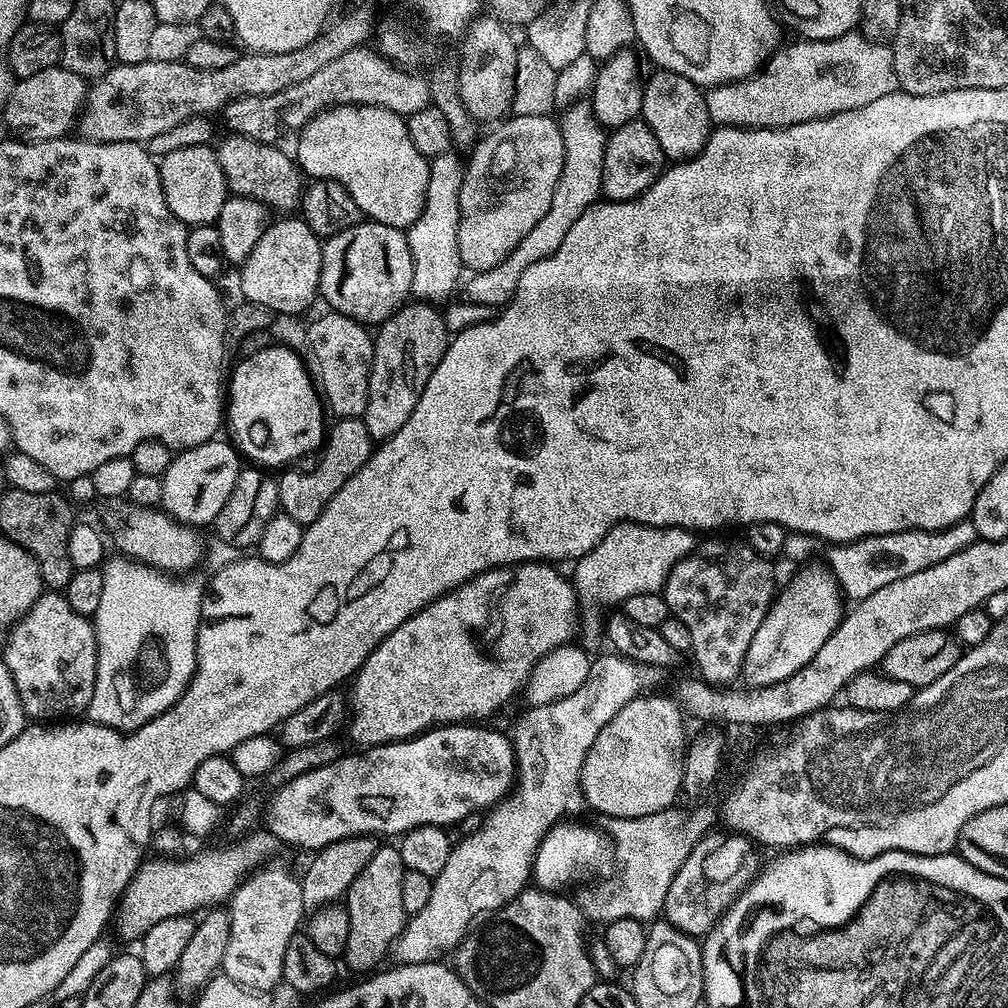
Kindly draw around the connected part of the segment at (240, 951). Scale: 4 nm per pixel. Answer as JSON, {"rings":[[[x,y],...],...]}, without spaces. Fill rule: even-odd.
{"rings":[[[276,864],[263,868],[241,880],[227,901],[229,942],[222,972],[234,982],[253,988],[255,992],[271,993],[272,987],[283,981],[282,958],[286,958],[290,938],[301,931],[306,909],[297,873],[287,872]]]}

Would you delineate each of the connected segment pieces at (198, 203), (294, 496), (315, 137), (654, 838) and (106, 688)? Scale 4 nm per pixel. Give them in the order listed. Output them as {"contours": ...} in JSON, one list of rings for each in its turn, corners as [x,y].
{"contours":[[[[186,146],[186,150],[174,150],[171,154],[159,157],[162,194],[166,194],[166,206],[185,226],[215,224],[222,206],[229,198],[226,174],[222,172],[222,162],[218,162],[216,148]]],[[[340,418],[335,423],[336,425],[333,428],[331,425],[327,429],[326,439],[323,441],[322,447],[315,457],[315,459],[317,458],[316,465],[309,472],[288,472],[292,470],[284,470],[281,471],[284,473],[279,473],[278,476],[278,483],[280,485],[279,511],[285,512],[287,516],[294,518],[294,522],[305,526],[316,521],[318,514],[322,514],[322,510],[326,510],[330,498],[334,498],[334,494],[338,494],[338,490],[342,490],[342,486],[346,486],[346,482],[350,482],[350,478],[354,478],[354,474],[358,474],[358,470],[362,470],[362,466],[372,456],[374,451],[373,438],[366,430],[363,419]]],[[[347,104],[337,108],[325,108],[309,124],[299,129],[299,136],[294,159],[301,173],[312,180],[333,180],[341,184],[350,194],[350,198],[358,202],[361,213],[369,221],[406,230],[416,221],[418,214],[422,214],[422,206],[426,202],[430,160],[414,150],[405,117],[385,108]]],[[[704,800],[699,801],[695,805],[697,808],[688,817],[671,808],[658,814],[643,815],[642,818],[609,819],[606,832],[614,845],[614,860],[618,865],[615,869],[616,877],[597,888],[581,890],[578,903],[585,921],[607,922],[618,918],[653,921],[663,911],[674,874],[681,868],[697,841],[711,831],[706,803]]],[[[109,559],[102,568],[102,599],[94,617],[98,654],[96,681],[94,698],[90,698],[86,716],[91,723],[129,733],[171,708],[195,676],[196,631],[200,625],[202,588],[201,585],[199,588],[196,584],[180,582],[178,578],[169,578],[129,559],[119,559]]]]}

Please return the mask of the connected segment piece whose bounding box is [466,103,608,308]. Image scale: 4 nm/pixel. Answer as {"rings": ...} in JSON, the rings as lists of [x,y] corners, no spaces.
{"rings":[[[587,103],[572,108],[559,121],[562,134],[562,142],[565,143],[565,161],[562,164],[561,177],[554,189],[554,198],[551,199],[550,210],[539,219],[538,224],[515,246],[512,253],[501,262],[485,272],[475,273],[468,284],[467,299],[474,303],[485,304],[496,308],[503,306],[511,300],[516,293],[518,278],[534,262],[542,262],[542,258],[550,258],[558,246],[562,246],[566,233],[569,232],[574,222],[586,214],[586,210],[592,204],[601,199],[604,187],[602,186],[602,166],[606,158],[606,146],[608,136],[606,130],[596,121],[592,115],[592,109]]]}

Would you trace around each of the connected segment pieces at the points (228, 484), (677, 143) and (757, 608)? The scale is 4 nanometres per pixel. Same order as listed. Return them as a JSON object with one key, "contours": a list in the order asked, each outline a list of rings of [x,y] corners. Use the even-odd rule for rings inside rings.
{"contours":[[[[213,438],[193,448],[177,451],[170,466],[166,466],[163,476],[160,477],[160,504],[163,511],[182,524],[215,525],[222,506],[226,506],[226,498],[230,498],[234,490],[234,482],[238,482],[242,467],[241,457],[227,439],[220,439]]],[[[656,70],[653,73],[652,77],[644,80],[640,116],[648,123],[650,130],[654,130],[654,138],[658,138],[664,155],[669,161],[691,160],[693,156],[698,156],[706,146],[710,131],[704,97],[705,89],[690,82],[690,78],[682,74],[663,70]]],[[[718,540],[701,543],[698,552],[675,564],[667,576],[662,589],[663,598],[672,616],[685,623],[690,633],[691,657],[694,658],[699,677],[713,686],[726,686],[739,679],[743,673],[746,652],[755,631],[762,624],[771,608],[776,589],[772,580],[773,564],[767,557],[760,556],[747,543],[730,544]]]]}

